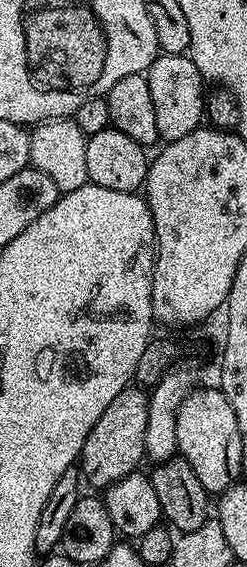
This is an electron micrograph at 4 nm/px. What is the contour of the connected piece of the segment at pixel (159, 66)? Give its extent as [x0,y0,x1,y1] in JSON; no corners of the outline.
[145,54,205,141]

